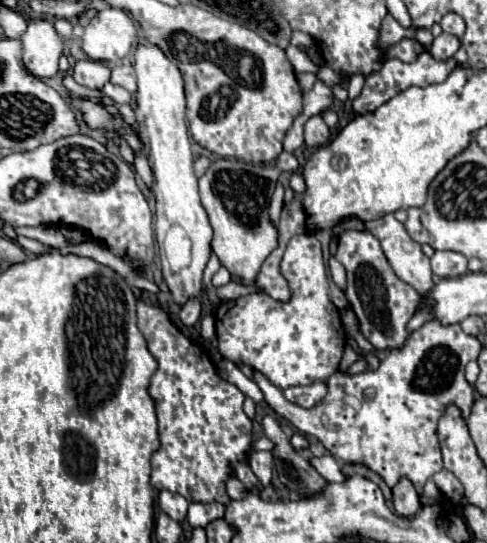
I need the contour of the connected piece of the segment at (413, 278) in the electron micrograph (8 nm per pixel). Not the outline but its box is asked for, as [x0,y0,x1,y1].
[366,215,434,331]

